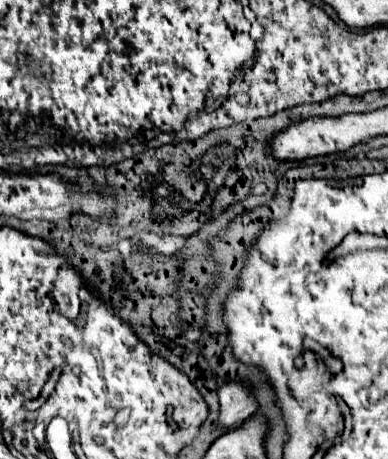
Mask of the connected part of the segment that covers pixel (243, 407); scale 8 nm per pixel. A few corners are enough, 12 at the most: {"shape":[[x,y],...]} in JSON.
{"shape":[[241,383],[221,385],[221,427],[235,427],[257,409]]}

